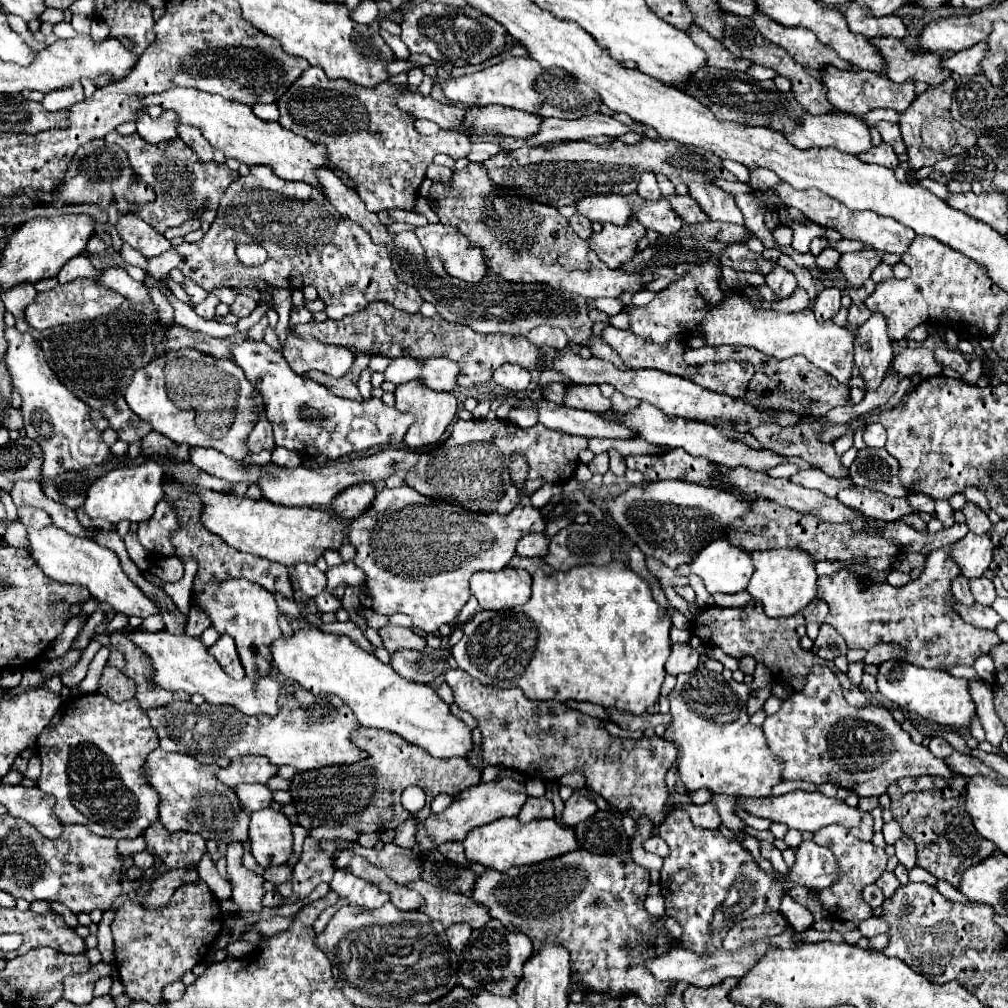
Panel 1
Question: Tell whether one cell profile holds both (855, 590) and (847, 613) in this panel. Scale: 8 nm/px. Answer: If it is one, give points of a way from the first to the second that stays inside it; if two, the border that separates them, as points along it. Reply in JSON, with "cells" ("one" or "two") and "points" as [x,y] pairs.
{"cells":"one","points":[[852,601]]}

